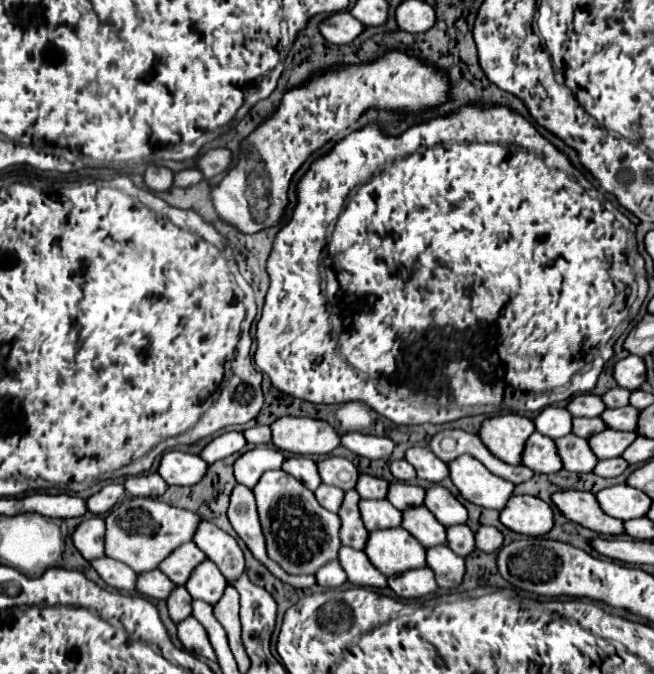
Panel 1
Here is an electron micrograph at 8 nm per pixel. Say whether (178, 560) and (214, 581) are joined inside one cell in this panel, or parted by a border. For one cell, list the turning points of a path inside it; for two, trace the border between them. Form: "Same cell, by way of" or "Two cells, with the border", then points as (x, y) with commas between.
Two cells, with the border (185, 586), (188, 583), (189, 575), (192, 575), (192, 572), (199, 566), (199, 563), (205, 562), (209, 559)

